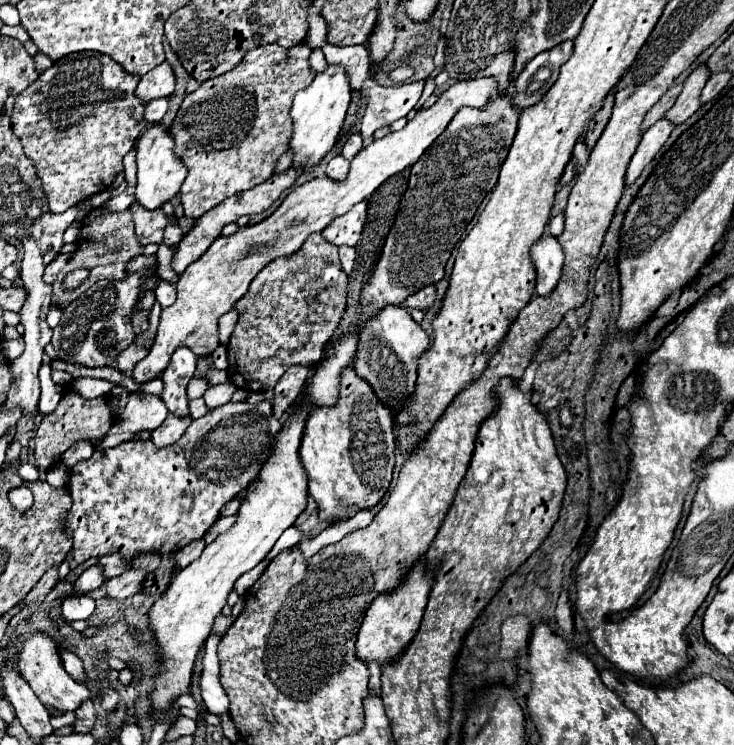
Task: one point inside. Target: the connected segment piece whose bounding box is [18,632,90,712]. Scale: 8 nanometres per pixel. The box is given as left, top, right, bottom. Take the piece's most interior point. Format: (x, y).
(38, 660)

